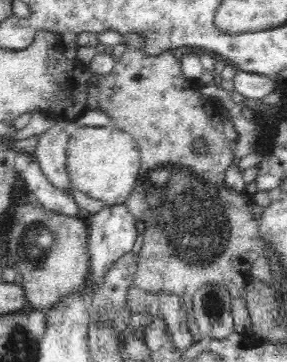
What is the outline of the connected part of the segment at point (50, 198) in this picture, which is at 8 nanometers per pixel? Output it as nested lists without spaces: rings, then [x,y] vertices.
[[[37,157],[29,160],[27,168],[23,172],[19,172],[18,176],[21,176],[22,184],[25,184],[30,198],[36,200],[40,208],[84,220],[75,199],[49,184],[46,175],[42,174],[42,168],[38,164]]]

